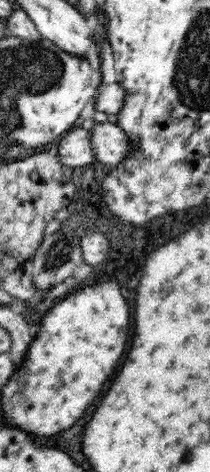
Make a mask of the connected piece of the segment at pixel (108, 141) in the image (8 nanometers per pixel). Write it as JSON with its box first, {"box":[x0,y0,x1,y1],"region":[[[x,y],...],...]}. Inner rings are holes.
{"box":[91,123,131,168],"region":[[[95,123],[91,130],[92,150],[98,160],[115,168],[131,155],[131,137],[117,123]]]}

